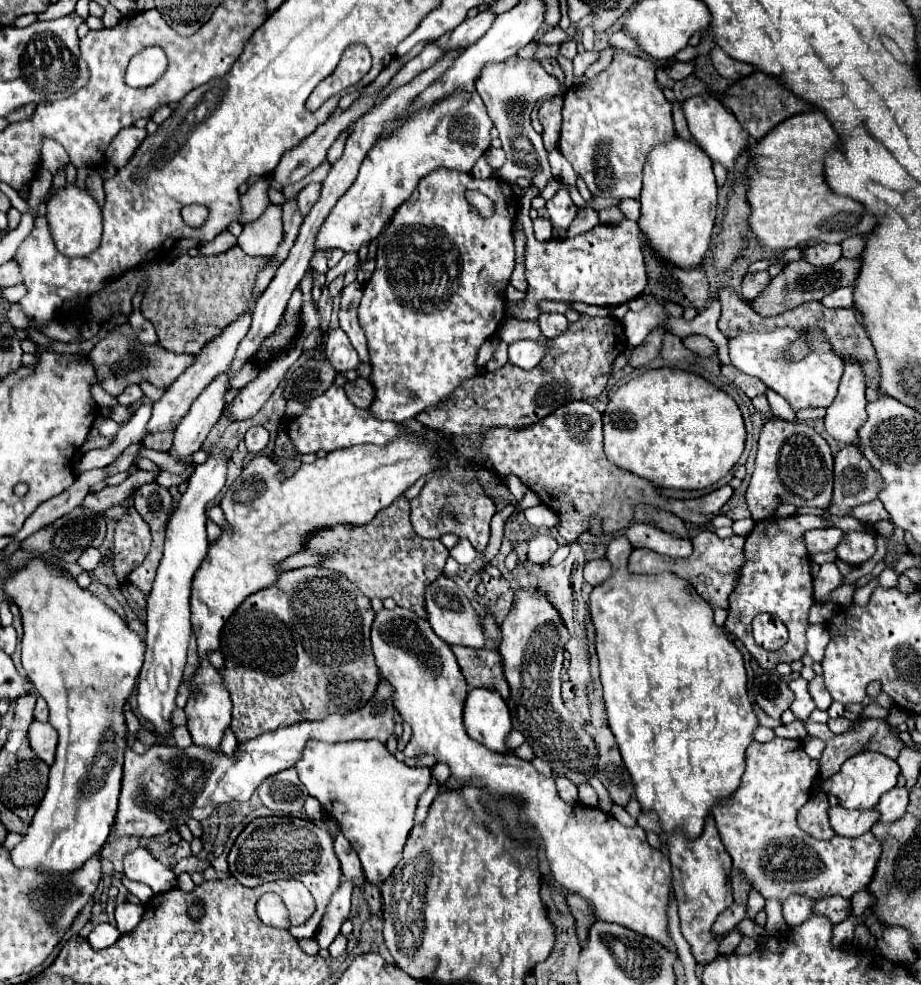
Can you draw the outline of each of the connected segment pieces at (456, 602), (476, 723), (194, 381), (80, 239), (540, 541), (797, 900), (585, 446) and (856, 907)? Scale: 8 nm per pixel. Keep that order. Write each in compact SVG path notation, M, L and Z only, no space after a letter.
M441 575L425 589L425 609L429 615L429 625L437 637L441 637L449 647L461 645L461 647L483 647L483 633L479 627L477 613L473 611L469 599L461 589L457 589L455 581Z
M471 689L465 701L463 723L471 739L497 753L507 751L505 741L511 731L511 717L507 703L497 691Z
M243 313L243 317L239 317L239 321L235 321L233 325L229 325L229 327L221 333L221 337L213 339L211 343L207 343L207 345L203 347L203 351L195 357L195 363L193 363L191 367L187 367L187 369L175 379L175 383L165 389L165 395L153 405L153 417L151 417L151 421L149 421L149 433L167 431L167 429L171 429L173 425L179 423L179 419L183 417L183 413L187 413L187 409L191 407L191 403L195 401L195 397L205 389L205 385L209 385L209 381L213 381L219 373L223 373L223 371L229 367L229 363L231 363L231 359L233 359L233 355L235 355L235 349L237 349L239 341L245 337L249 325L251 325L251 313Z
M75 181L57 189L47 201L47 221L51 225L51 237L59 253L67 257L85 257L99 247L103 235L103 213L87 185L79 187Z
M537 535L529 541L529 561L537 563L537 565L545 565L551 555L557 551L557 541L551 539L549 535Z
M795 893L783 901L783 919L787 921L789 927L801 925L805 919L813 915L813 905L815 905L815 899Z
M571 401L559 407L555 413L527 429L491 429L481 439L477 451L483 453L485 463L489 463L497 475L517 475L531 491L539 495L543 505L559 513L563 519L559 535L567 543L573 543L577 535L587 531L587 519L593 513L601 517L603 533L627 529L633 521L631 505L635 503L649 503L679 515L683 521L703 525L709 523L733 495L733 489L725 485L699 499L675 501L661 497L649 481L615 467L605 457L601 413L595 411L589 403L581 401Z
M861 889L859 893L855 893L855 895L851 897L853 915L861 915L861 913L865 913L865 911L871 907L873 901L875 901L875 897L871 897L871 893L869 893L867 889Z

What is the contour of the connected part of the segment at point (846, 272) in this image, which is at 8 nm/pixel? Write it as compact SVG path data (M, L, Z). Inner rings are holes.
M861 255L855 257L855 259L845 259L841 257L837 263L833 265L827 265L827 267L813 267L809 265L807 261L793 261L789 263L773 281L771 285L767 287L767 291L757 297L751 307L763 315L763 317L775 317L787 309L793 309L801 303L807 303L807 301L821 301L823 297L827 297L827 293L839 289L839 287L847 287L847 285L855 285L857 277L859 277L859 271L861 271Z

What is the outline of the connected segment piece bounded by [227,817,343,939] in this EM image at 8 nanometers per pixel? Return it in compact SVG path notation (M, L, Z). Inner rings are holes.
M257 817L237 837L229 851L229 873L245 887L259 887L261 883L275 879L297 879L301 881L317 901L315 913L303 923L303 929L289 929L295 939L315 937L321 917L343 881L339 859L333 851L333 839L327 829L297 817ZM273 859L273 861L267 861ZM273 863L273 865L267 865Z

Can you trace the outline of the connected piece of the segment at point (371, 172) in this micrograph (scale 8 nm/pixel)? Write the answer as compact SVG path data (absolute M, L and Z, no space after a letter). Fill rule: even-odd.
M455 93L429 111L423 111L407 121L393 137L379 141L371 147L359 167L355 183L331 209L329 217L319 227L315 237L315 251L339 247L345 253L357 253L361 245L371 243L383 225L393 217L395 209L409 199L419 179L437 167L457 171L471 171L475 161L491 145L493 121L477 93Z

